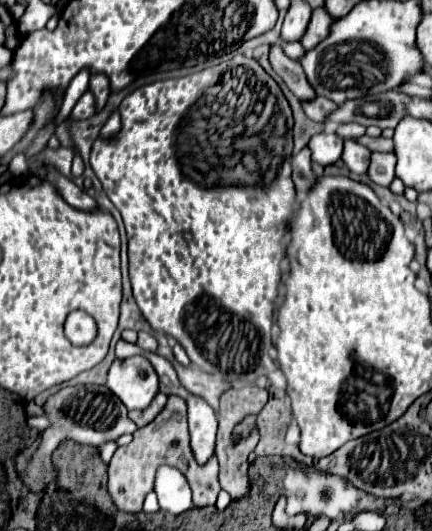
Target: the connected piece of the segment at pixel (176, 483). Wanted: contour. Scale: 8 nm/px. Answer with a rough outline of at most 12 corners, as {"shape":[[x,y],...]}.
{"shape":[[169,465],[159,467],[159,507],[179,515],[193,507],[189,483]]}

